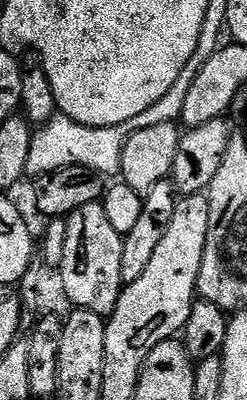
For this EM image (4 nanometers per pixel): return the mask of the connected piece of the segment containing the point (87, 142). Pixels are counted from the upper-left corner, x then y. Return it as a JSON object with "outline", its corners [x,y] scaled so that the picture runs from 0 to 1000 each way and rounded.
{"outline":[[[717,208],[684,225],[684,235],[668,235],[668,245],[652,245],[652,255],[603,265],[587,285],[555,285],[555,295],[522,295],[522,305],[490,305],[437,320],[344,315],[328,305],[296,305],[296,295],[227,285],[130,338],[105,438],[154,445],[251,420],[352,420],[417,445],[478,443],[490,433],[490,385],[506,375],[506,355],[522,355],[522,345],[538,345],[555,325],[636,315],[636,305],[721,303],[741,288],[753,243],[757,210]]]}

